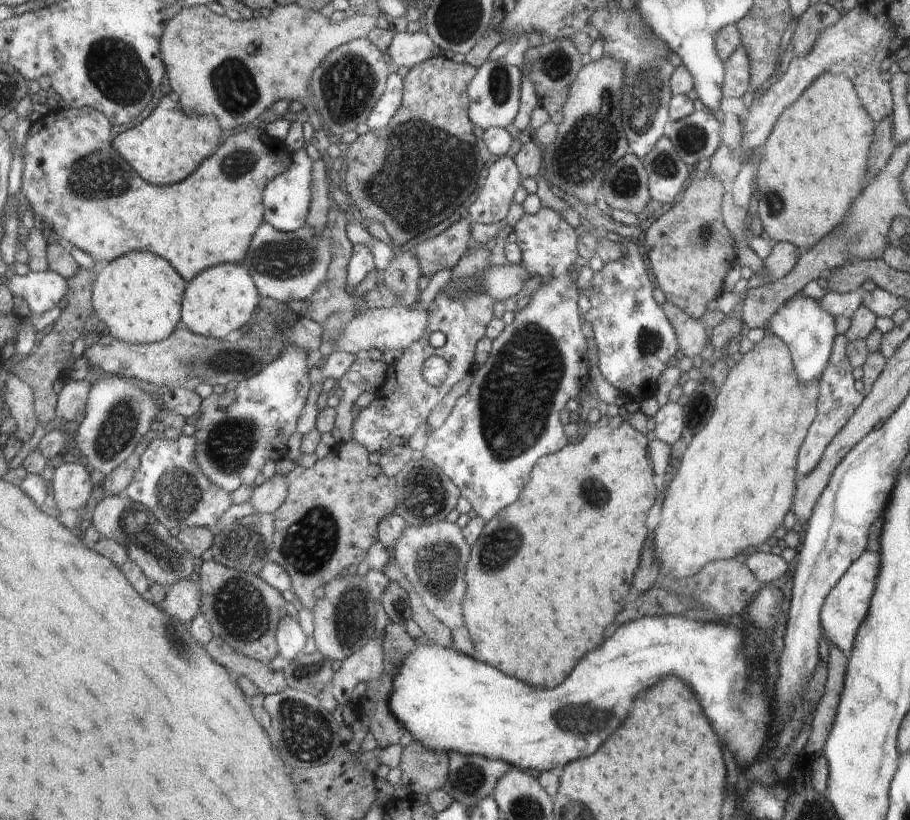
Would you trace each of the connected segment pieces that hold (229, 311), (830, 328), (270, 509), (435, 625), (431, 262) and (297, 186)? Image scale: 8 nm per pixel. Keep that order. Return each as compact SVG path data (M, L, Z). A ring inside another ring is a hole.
M224 263L206 269L190 281L182 305L182 322L197 335L230 339L252 320L258 306L258 290L246 267L241 263Z
M794 293L775 311L767 326L789 346L798 382L805 385L819 378L830 358L837 330L833 316L822 308L818 300Z
M275 473L267 481L260 480L254 489L254 494L248 500L253 504L253 512L272 515L287 499L288 486L289 480L285 474Z
M410 589L408 593L413 610L413 620L424 632L425 641L450 647L452 640L451 630L424 606L423 599L418 593Z
M462 218L444 232L414 246L423 274L433 276L439 270L453 269L469 249L472 221Z
M305 148L292 152L293 162L291 166L278 178L270 182L263 193L265 222L284 232L292 232L304 226L312 206L313 178L310 178L310 168L313 168L313 164L306 153Z

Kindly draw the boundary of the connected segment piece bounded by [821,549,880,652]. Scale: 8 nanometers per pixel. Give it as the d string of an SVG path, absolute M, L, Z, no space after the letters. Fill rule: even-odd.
M866 549L860 558L850 565L850 568L842 575L841 580L837 582L837 586L826 597L821 614L822 626L825 628L829 643L833 643L841 651L850 652L853 649L856 633L864 617L868 614L879 566L879 553Z

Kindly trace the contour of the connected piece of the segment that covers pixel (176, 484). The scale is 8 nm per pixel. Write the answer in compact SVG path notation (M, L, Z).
M182 435L175 440L158 438L151 440L146 451L139 456L139 467L132 477L133 481L124 490L124 495L132 502L145 506L167 529L206 527L214 531L217 522L228 512L232 504L230 493L210 482L210 479L199 467L197 444L197 438L194 435Z

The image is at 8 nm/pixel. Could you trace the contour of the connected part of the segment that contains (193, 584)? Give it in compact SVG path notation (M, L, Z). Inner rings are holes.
M190 577L176 582L167 589L164 608L170 616L180 622L188 622L200 612L202 607L202 590L200 580L191 580Z

